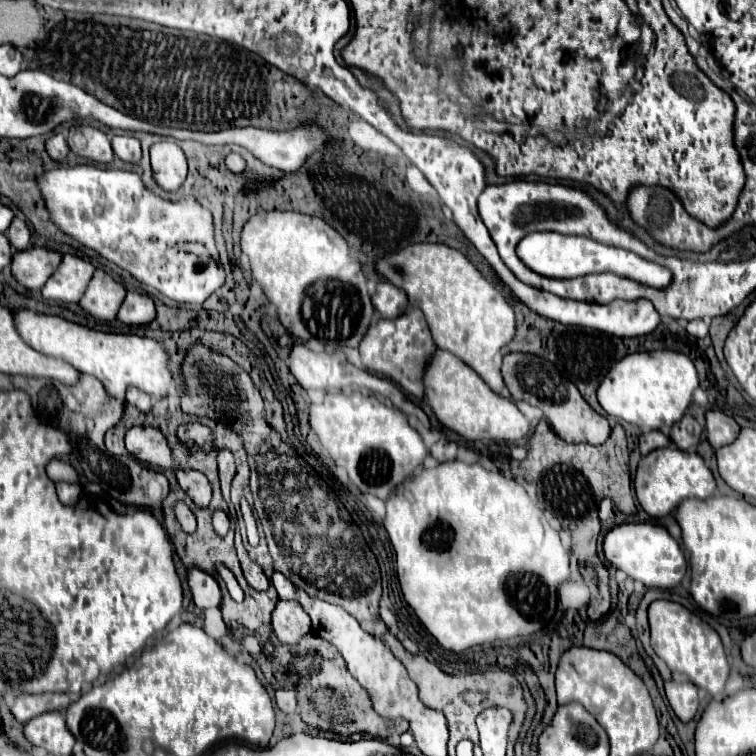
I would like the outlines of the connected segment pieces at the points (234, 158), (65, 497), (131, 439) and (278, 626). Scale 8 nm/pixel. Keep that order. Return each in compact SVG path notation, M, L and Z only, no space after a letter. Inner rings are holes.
M229 154L227 156L227 160L225 160L225 164L227 164L227 168L231 170L231 172L243 172L245 170L245 160L243 160L243 156L241 154Z
M57 482L57 496L63 504L73 506L79 502L83 494L83 488L79 484L71 484L71 482Z
M151 426L131 428L125 436L125 446L129 454L143 464L173 470L171 448L165 436L157 428L151 428Z
M279 600L273 610L273 630L277 638L285 644L295 644L303 634L295 634L295 628L307 630L309 618L305 618L305 610L295 600Z

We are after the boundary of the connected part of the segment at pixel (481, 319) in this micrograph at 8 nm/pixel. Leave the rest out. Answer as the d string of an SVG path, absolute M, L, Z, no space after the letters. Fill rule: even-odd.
M413 244L395 254L381 258L377 262L377 272L383 274L391 284L405 290L411 306L417 306L423 310L423 314L431 326L433 340L441 350L447 350L447 352L459 356L463 362L467 362L487 382L487 386L493 392L497 392L497 394L503 392L505 382L501 376L499 358L501 358L501 350L515 338L517 318L515 318L513 308L503 298L503 294L499 290L495 290L481 276L481 272L473 266L473 262L469 258L465 258L459 250L449 248L445 244Z

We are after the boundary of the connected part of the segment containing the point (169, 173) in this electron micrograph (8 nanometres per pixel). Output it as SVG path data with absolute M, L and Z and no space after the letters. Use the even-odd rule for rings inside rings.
M157 142L151 146L153 178L167 192L177 190L187 176L185 152L175 142Z

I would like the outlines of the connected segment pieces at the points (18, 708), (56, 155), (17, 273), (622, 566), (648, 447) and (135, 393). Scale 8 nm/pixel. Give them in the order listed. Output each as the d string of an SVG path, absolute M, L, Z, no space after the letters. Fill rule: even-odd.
M17 694L11 712L21 724L25 724L47 710L65 710L69 702L71 698L67 694Z
M61 132L53 134L49 140L47 140L47 152L53 160L63 160L67 154L69 154L69 146L65 142L65 136Z
M31 248L13 254L11 274L27 290L41 290L59 262L61 254L45 248Z
M621 524L607 532L603 542L605 558L619 570L623 570L633 580L643 582L647 588L675 588L685 572L687 562L681 546L671 538L671 534L657 524Z
M659 430L641 434L641 438L639 438L639 448L641 448L641 454L643 454L643 456L647 456L651 450L667 448L667 446L671 446L671 438L665 436L665 434L659 432Z
M129 387L125 395L126 402L137 407L140 411L147 413L151 410L151 398L149 395L137 390L135 387Z

